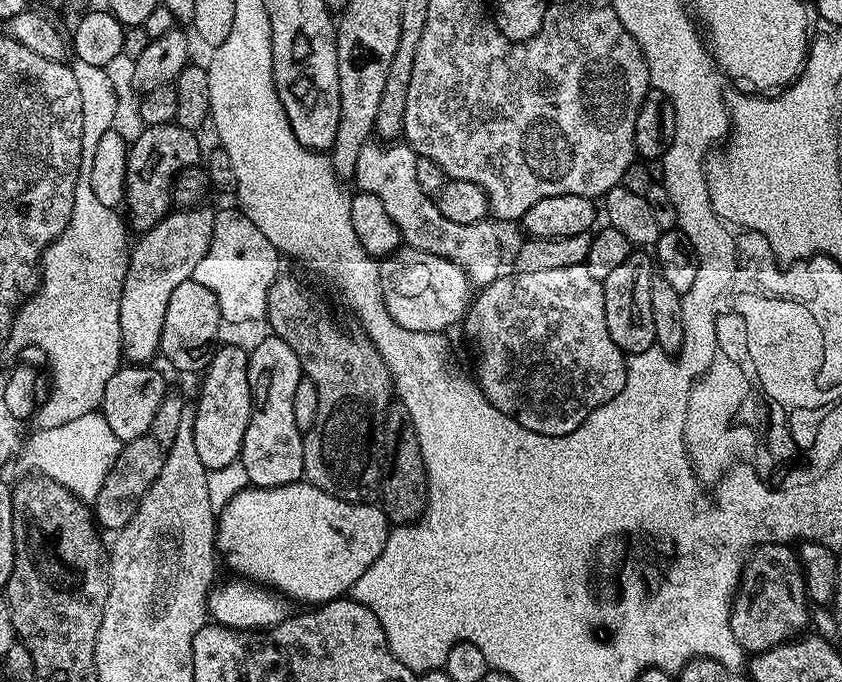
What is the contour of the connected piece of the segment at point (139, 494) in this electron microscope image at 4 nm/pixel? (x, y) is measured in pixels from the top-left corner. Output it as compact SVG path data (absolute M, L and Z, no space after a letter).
M172 392L165 393L157 414L154 414L152 434L140 435L121 445L118 458L114 460L96 499L92 502L93 517L101 529L105 531L108 529L110 532L120 531L133 517L141 499L148 492L149 486L153 484L154 478L161 473L162 463L165 461L162 457L162 448L166 444L174 444L177 441L178 425L182 420L182 410L185 406L186 400L183 400L180 395L172 394Z

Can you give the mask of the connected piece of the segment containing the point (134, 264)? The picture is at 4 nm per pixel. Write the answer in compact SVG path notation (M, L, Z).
M208 206L169 211L167 216L143 233L133 246L126 260L124 285L120 299L120 338L122 356L128 364L147 365L148 360L160 351L162 322L166 322L166 306L170 294L192 279L194 266L202 262L206 250L210 250L210 238L214 234L216 212Z

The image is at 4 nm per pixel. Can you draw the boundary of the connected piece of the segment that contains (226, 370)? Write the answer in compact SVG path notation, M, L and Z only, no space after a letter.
M236 344L217 347L208 367L202 373L204 381L196 396L194 407L194 438L191 440L198 458L206 469L221 468L237 463L242 450L242 438L246 438L246 426L252 417L252 391L248 377L249 349Z

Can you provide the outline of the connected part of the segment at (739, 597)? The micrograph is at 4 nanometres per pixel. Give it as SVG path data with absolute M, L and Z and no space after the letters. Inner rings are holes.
M787 543L762 544L751 549L750 555L743 561L739 585L730 601L728 621L730 630L734 630L734 638L738 646L742 646L745 653L755 654L765 652L774 646L783 644L785 640L793 639L797 634L803 633L808 624L808 608L810 601L804 571L800 565L799 555L792 552Z

